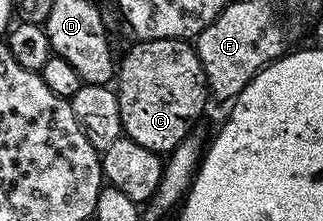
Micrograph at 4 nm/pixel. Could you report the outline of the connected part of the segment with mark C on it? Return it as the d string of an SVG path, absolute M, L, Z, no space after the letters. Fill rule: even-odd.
M138 40L127 50L121 53L120 59L116 64L116 91L118 101L120 102L120 122L122 123L123 133L132 138L132 142L140 142L140 146L148 146L148 150L159 154L168 154L176 146L180 146L180 142L184 142L184 138L195 131L198 119L202 116L202 111L206 108L206 100L208 101L208 89L206 86L206 75L204 74L204 66L200 66L200 58L197 50L194 49L193 43L185 40Z

